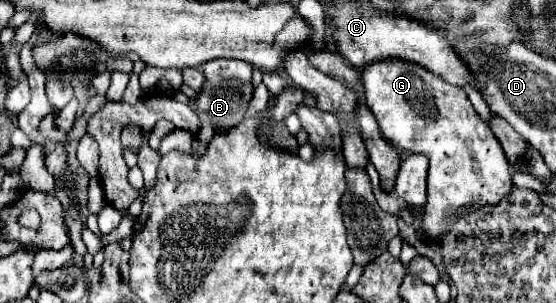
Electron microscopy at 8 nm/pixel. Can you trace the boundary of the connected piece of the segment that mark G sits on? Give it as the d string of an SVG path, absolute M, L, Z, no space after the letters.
M375 60L375 64L365 64L361 80L365 102L375 114L385 140L395 148L425 154L431 160L427 204L421 222L421 230L429 238L437 238L451 228L455 214L499 204L511 192L511 164L487 122L473 110L463 88L455 88L441 76L407 60Z

